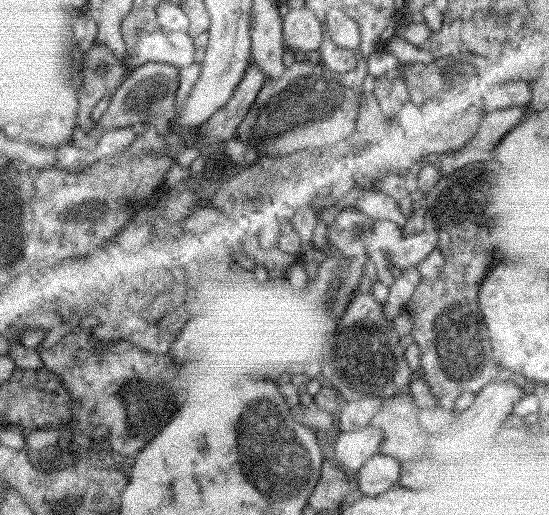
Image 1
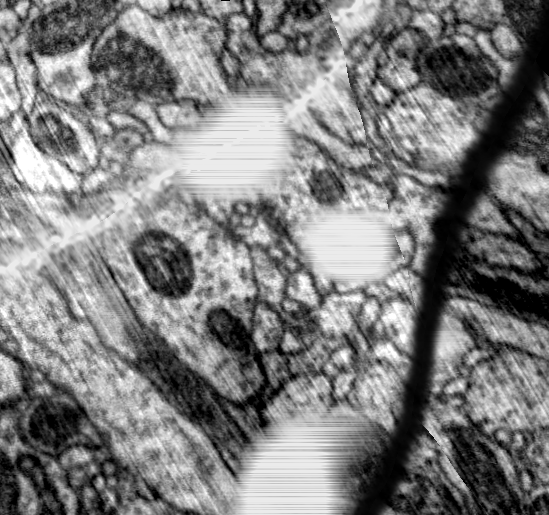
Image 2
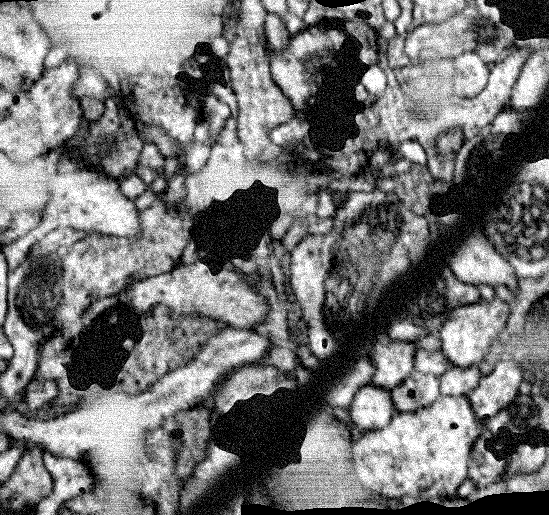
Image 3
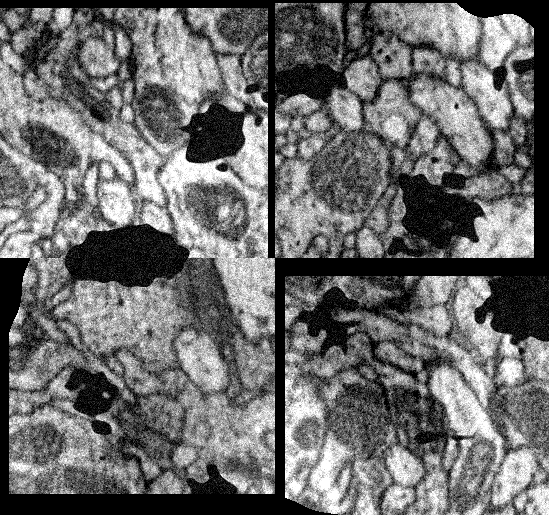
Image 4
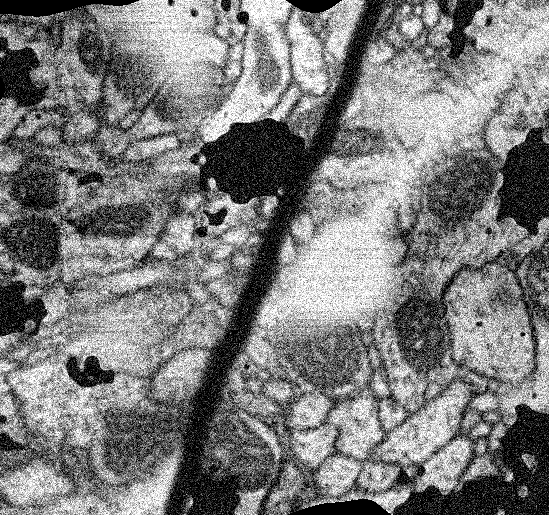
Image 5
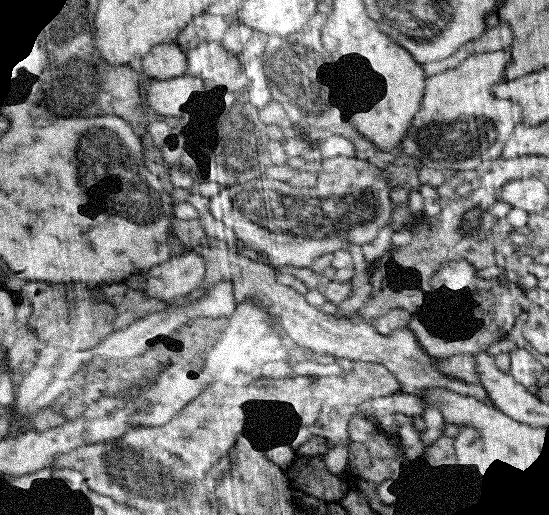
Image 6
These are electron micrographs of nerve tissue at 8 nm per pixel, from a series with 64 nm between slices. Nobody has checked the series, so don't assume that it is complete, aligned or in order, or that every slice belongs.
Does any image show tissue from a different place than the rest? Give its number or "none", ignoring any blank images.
2

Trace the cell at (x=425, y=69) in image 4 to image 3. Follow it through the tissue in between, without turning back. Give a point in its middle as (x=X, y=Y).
(x=422, y=389)

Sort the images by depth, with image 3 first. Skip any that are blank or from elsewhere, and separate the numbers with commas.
3, 6, 1, 5, 4

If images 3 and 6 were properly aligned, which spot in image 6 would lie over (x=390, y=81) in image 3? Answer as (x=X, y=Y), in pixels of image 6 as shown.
(x=485, y=259)

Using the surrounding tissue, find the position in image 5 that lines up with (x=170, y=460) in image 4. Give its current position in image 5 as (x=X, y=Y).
(x=175, y=273)

